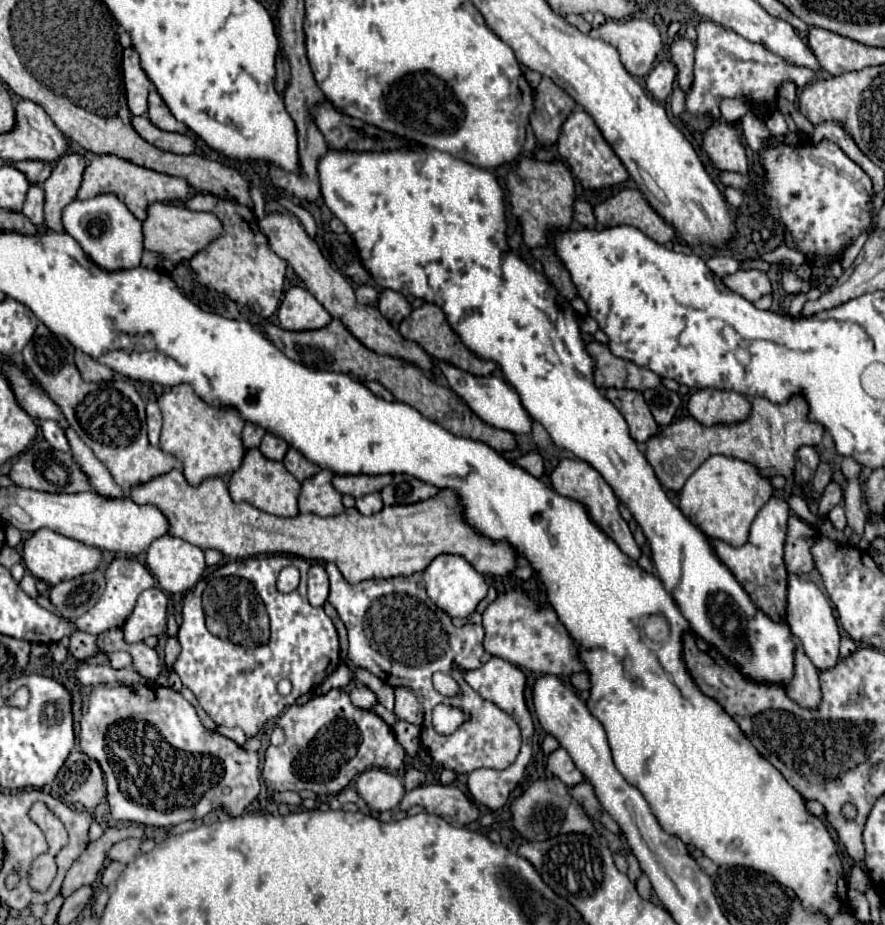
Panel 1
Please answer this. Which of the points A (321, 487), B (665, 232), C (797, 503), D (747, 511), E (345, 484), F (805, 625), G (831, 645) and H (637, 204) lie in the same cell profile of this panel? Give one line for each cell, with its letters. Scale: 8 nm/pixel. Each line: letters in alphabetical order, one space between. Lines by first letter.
A
B H
C
D
E
F G

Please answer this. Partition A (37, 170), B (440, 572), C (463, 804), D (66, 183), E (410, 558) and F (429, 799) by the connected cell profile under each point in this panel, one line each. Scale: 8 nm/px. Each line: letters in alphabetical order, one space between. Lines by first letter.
A
B
C F
D
E

